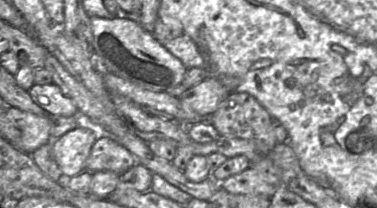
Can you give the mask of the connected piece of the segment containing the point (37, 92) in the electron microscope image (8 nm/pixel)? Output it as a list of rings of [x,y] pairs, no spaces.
[[[54,83],[34,84],[28,91],[32,100],[43,108],[51,117],[71,117],[79,113],[74,102],[63,94]]]

